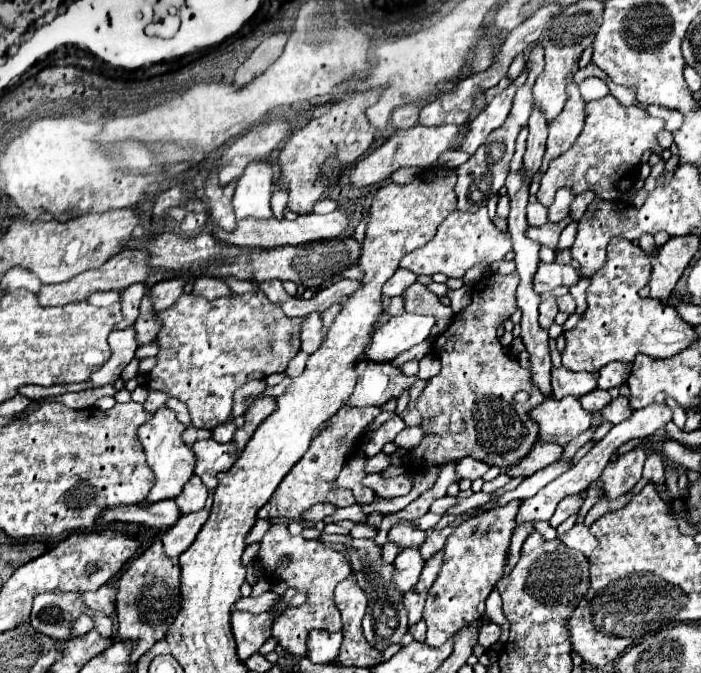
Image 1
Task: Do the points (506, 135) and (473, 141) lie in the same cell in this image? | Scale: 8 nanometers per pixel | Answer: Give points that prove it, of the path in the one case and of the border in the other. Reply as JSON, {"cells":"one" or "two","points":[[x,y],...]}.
{"cells":"two","points":[[472,154],[478,150],[478,147],[484,144],[484,141],[486,141],[492,131],[495,131],[504,124],[509,112],[512,110],[515,97]]}

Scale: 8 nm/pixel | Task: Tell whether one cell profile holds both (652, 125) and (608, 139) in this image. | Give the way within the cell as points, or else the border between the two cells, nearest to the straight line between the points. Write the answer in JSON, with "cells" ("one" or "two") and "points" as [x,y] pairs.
{"cells":"one","points":[[628,133]]}

